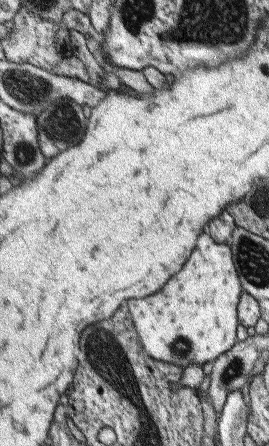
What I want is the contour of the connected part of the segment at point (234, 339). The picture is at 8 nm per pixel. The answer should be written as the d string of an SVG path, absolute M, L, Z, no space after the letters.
M205 233L205 235L201 237L201 251L195 251L193 259L187 263L185 271L181 271L181 275L177 275L177 279L173 279L173 283L169 283L169 287L165 287L165 291L159 291L157 295L153 295L153 297L149 297L149 299L135 299L135 301L131 301L131 311L133 311L135 323L137 323L137 327L139 327L141 339L145 344L145 349L155 359L187 367L188 365L204 364L209 363L209 361L215 361L215 359L219 359L223 353L231 351L231 349L240 342L239 327L241 327L242 321L240 320L239 306L241 306L241 300L245 292L246 289L244 288L243 280L241 279L231 244L222 244L221 242L215 241L213 235Z

